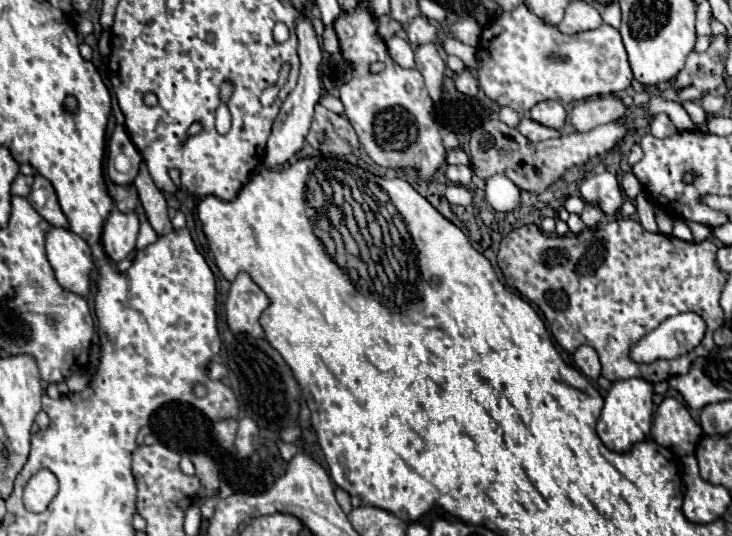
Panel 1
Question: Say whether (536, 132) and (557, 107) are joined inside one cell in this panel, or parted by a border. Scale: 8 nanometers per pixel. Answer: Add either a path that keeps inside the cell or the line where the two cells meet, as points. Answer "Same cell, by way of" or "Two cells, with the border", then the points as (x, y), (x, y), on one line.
Two cells, with the border (531, 118), (535, 120), (535, 122), (543, 124), (543, 126), (548, 126), (549, 128), (554, 128), (555, 130), (562, 130)

